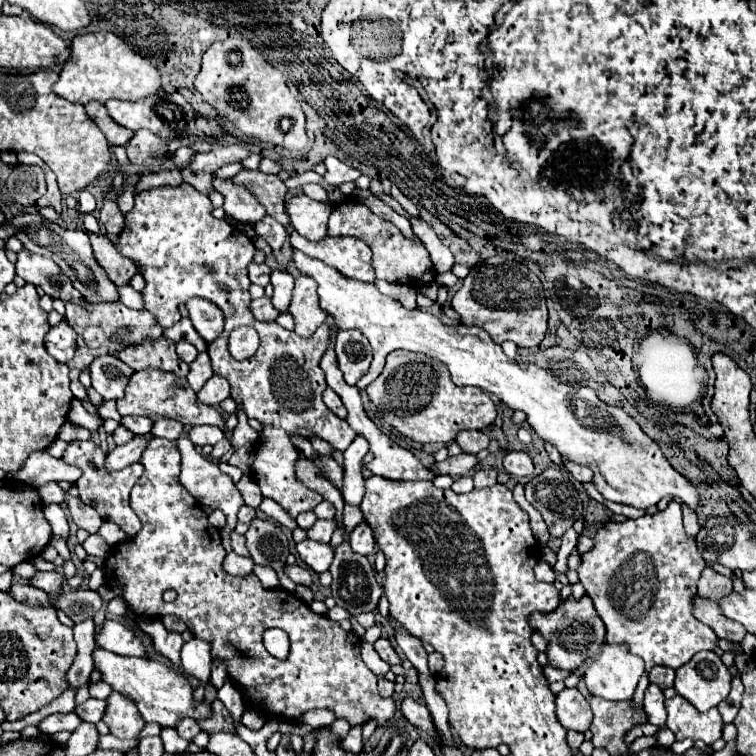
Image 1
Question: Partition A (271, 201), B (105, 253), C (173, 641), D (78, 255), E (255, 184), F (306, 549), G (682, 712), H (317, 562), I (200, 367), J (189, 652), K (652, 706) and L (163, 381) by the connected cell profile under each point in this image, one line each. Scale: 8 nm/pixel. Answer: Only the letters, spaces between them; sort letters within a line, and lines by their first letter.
A E
B
C
D
F H
G
I
J
K
L

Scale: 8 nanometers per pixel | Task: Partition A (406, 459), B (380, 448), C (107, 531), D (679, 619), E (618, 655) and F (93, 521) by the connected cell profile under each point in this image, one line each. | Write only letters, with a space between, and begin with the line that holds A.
A B
C
D
E
F

